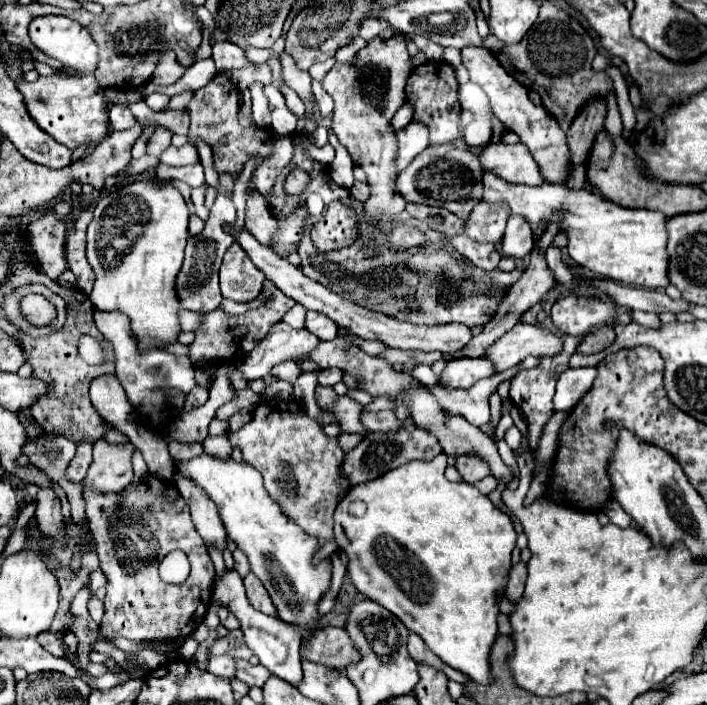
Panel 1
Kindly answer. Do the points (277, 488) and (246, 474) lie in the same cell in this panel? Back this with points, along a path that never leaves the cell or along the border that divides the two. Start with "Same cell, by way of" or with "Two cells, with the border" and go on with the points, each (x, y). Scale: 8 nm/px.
Two cells, with the border (244, 460), (247, 463), (253, 464), (253, 467), (256, 467), (257, 471), (261, 473), (269, 497), (280, 508)

